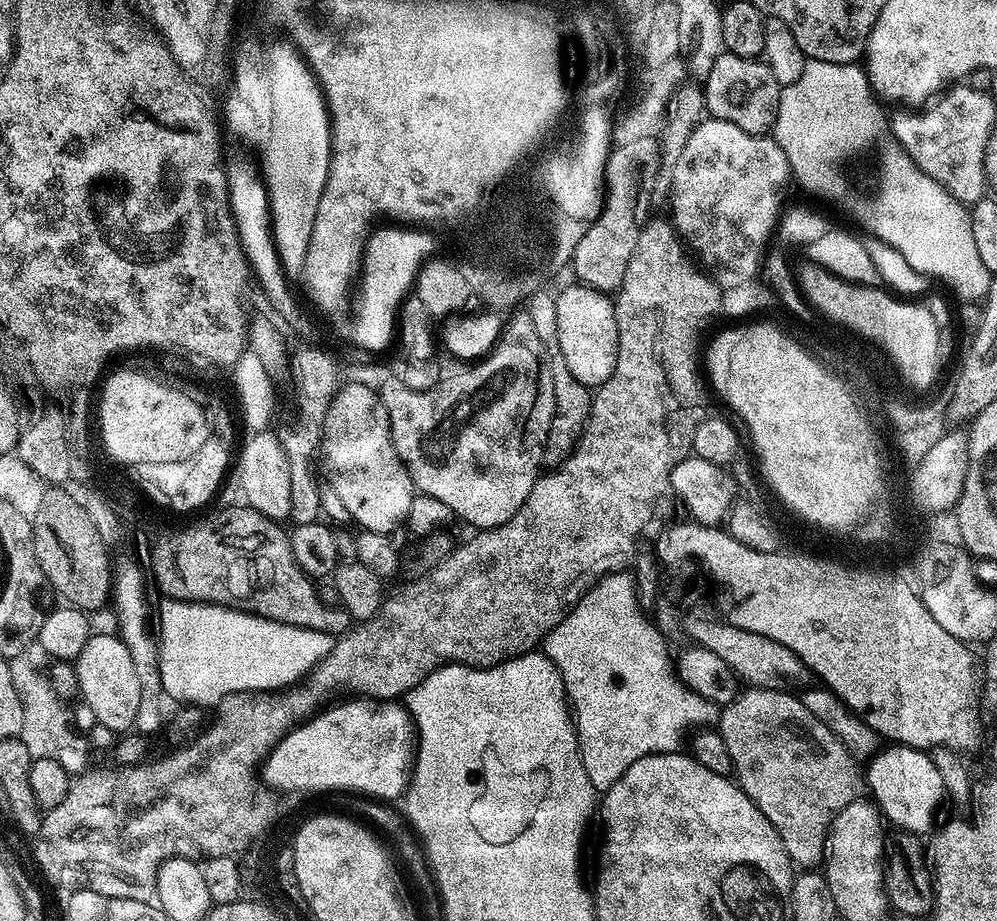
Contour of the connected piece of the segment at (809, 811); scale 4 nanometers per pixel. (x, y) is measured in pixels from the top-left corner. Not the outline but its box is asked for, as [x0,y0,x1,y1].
[718,686,862,870]

